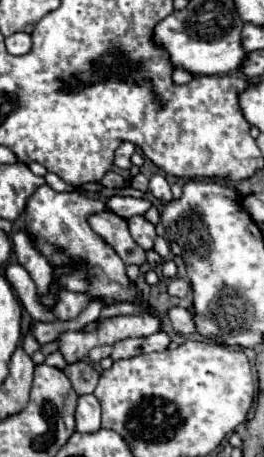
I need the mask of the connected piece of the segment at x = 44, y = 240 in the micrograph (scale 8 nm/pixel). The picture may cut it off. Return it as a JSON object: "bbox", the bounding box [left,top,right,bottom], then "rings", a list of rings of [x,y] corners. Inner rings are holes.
{"bbox":[27,184,137,302],"rings":[[[43,184],[27,200],[27,230],[33,234],[37,250],[51,262],[51,266],[59,266],[71,260],[87,262],[87,268],[63,276],[61,286],[73,292],[89,292],[93,298],[101,296],[105,302],[117,302],[117,300],[135,302],[137,290],[127,280],[123,260],[87,224],[87,216],[101,210],[105,210],[105,204],[97,198],[89,198],[81,190],[55,192],[51,186]],[[61,248],[63,252],[57,254],[57,250]]]}

